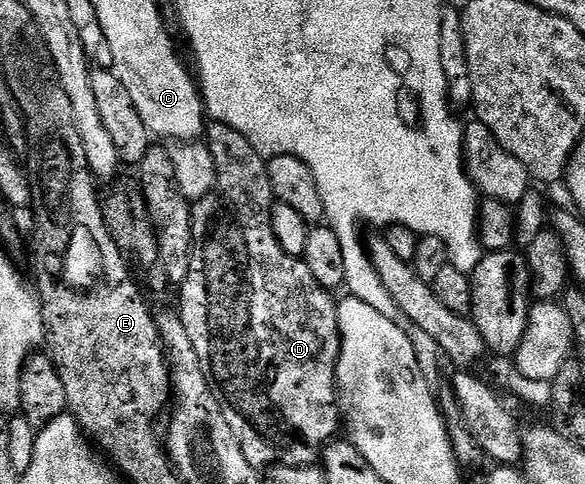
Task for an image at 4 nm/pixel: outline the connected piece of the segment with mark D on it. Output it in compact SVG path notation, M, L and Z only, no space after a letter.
M212 122L207 127L206 145L214 156L216 189L206 195L201 202L192 206L192 259L190 260L190 272L186 276L183 286L178 290L180 319L186 328L186 336L190 336L211 381L218 387L219 393L223 395L226 402L226 397L228 397L229 403L227 402L227 405L229 407L232 405L240 413L226 413L226 422L230 424L230 430L234 432L234 436L242 448L242 456L246 456L246 460L250 460L250 464L257 468L315 466L321 461L321 448L327 446L337 437L336 429L341 429L342 426L342 415L336 389L336 365L340 359L337 299L326 288L322 288L322 284L318 284L318 280L314 280L310 268L306 268L303 257L288 255L275 238L272 227L274 195L268 175L268 163L264 155L256 151L254 144L250 144L250 140L246 140L246 136L242 136L242 132L234 132L234 128L221 122Z

